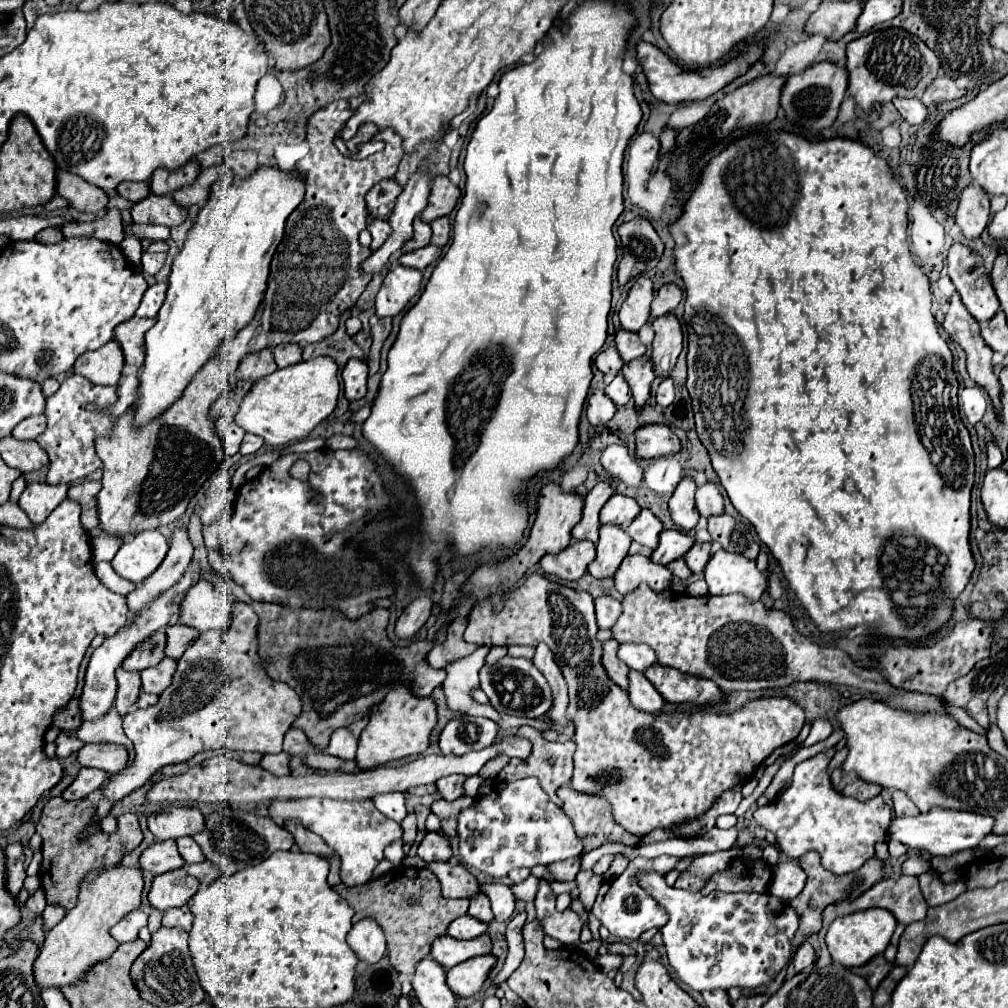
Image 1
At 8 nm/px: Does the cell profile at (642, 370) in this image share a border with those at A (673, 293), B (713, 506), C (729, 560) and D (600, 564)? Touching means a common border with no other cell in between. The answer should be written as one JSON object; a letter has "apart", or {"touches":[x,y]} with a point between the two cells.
{"A":"apart","B":"apart","C":"apart","D":"apart"}

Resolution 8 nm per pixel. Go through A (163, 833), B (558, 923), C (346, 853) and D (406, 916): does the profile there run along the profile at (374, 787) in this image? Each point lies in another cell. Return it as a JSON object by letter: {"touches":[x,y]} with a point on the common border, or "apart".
{"A":{"touches":[180,805]},"B":"apart","C":{"touches":[319,797]},"D":"apart"}

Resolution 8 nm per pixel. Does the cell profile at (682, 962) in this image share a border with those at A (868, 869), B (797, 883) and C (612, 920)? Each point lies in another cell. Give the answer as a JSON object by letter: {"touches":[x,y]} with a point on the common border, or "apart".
{"A":{"touches":[798,927]},"B":{"touches":[778,896]},"C":{"touches":[651,895]}}

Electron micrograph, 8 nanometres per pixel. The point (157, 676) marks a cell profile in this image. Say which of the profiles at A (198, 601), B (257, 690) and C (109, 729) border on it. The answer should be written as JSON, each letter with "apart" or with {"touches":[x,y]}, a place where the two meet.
{"A":"apart","B":{"touches":[171,680]},"C":"apart"}

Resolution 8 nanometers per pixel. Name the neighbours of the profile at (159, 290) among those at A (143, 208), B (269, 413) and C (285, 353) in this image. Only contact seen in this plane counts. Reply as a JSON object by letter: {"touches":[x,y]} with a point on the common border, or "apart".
{"A":"apart","B":"apart","C":"apart"}

